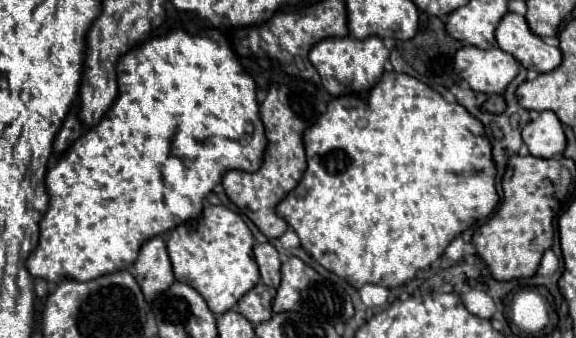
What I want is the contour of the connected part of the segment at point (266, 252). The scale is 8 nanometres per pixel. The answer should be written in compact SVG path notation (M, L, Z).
M259 243L253 247L253 255L255 261L259 265L259 273L261 273L261 281L269 287L277 287L281 281L281 261L279 261L279 253L271 243Z

